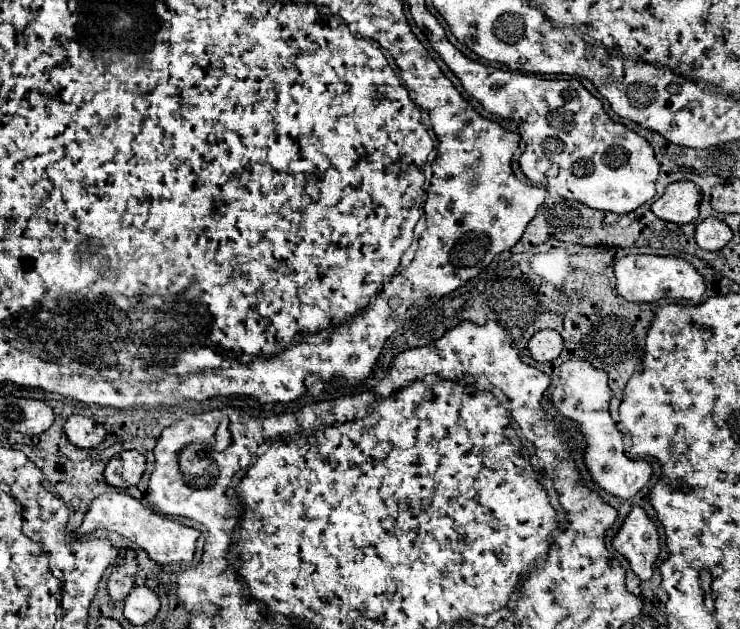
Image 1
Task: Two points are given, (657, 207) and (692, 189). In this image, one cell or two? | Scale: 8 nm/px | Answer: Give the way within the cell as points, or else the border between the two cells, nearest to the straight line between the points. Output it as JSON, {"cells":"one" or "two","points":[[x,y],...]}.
{"cells":"one","points":[[661,212]]}

